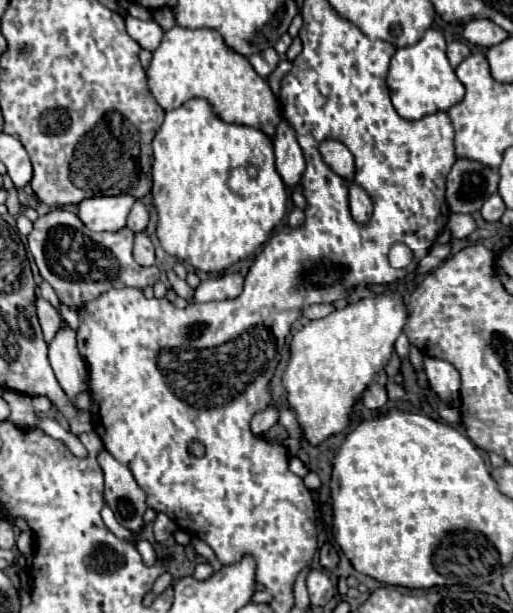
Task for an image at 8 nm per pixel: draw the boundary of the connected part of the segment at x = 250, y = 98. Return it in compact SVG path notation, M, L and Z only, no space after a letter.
M175 25L165 31L159 49L153 51L147 77L153 97L165 111L177 109L193 97L203 97L223 121L261 129L269 137L275 135L281 117L269 83L259 77L249 59L235 53L215 29L185 29Z

